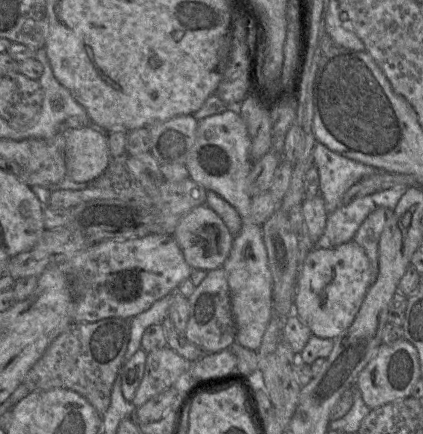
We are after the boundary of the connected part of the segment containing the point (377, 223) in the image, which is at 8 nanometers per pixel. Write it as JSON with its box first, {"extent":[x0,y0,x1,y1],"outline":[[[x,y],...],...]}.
{"extent":[353,207,393,283],"outline":[[[385,207],[375,209],[366,217],[353,237],[353,241],[363,248],[369,259],[371,283],[375,281],[379,271],[378,249],[380,236],[392,216],[393,210],[391,209]]]}

